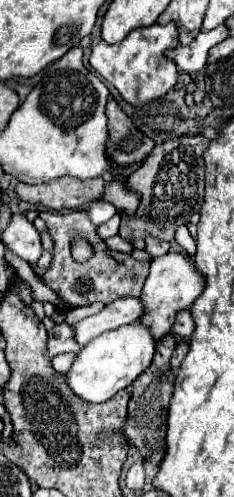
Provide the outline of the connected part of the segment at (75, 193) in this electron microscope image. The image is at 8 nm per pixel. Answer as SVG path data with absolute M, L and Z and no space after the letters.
M104 176L100 180L88 180L84 184L82 180L72 180L72 178L60 178L60 180L50 180L40 186L16 184L16 194L20 200L46 208L46 210L62 210L62 208L80 208L86 206L94 200L100 198L100 192L104 192L106 180L112 176Z

